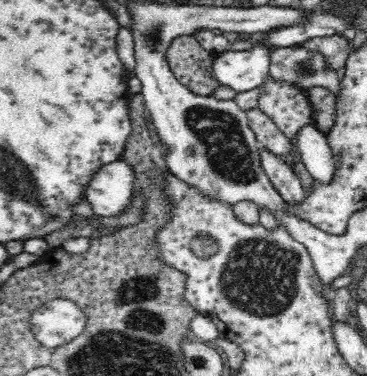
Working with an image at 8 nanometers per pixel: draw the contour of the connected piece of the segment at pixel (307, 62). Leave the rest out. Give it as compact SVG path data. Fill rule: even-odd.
M302 46L272 47L268 49L270 56L269 75L293 83L302 89L309 87L325 87L339 98L341 81L336 70L324 64L324 56L318 52L310 52Z

